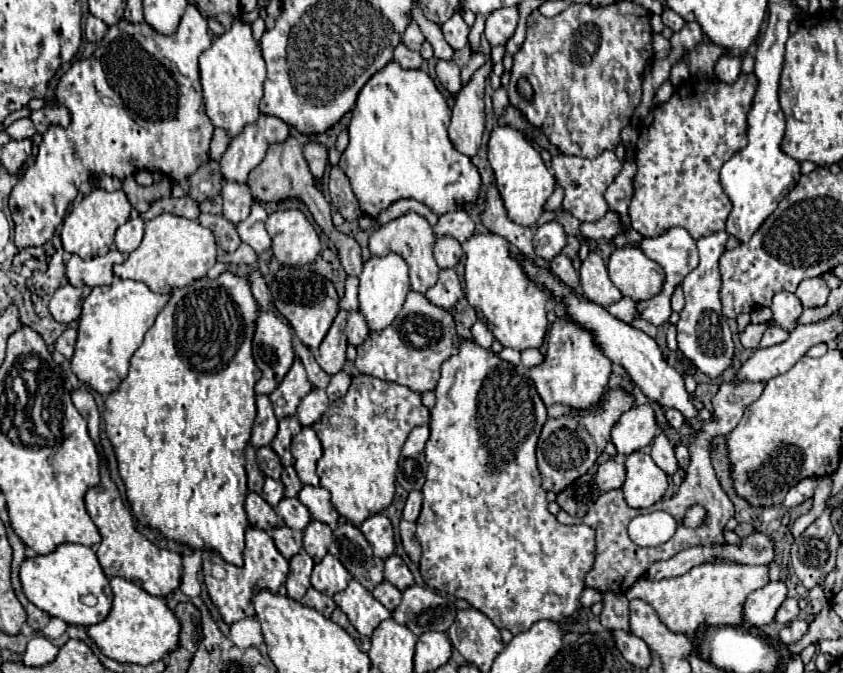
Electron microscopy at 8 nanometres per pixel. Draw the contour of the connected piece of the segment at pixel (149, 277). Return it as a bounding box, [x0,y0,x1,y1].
[114,214,218,294]

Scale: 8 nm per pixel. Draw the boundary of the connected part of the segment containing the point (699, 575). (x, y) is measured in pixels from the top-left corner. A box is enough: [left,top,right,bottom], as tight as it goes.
[628,562,768,634]

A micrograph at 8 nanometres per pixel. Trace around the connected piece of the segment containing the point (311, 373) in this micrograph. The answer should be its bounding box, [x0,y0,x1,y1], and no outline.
[294,338,330,388]

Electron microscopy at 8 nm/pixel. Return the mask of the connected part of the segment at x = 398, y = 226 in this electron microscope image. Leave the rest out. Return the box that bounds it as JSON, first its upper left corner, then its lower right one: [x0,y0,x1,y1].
[370,212,438,292]

